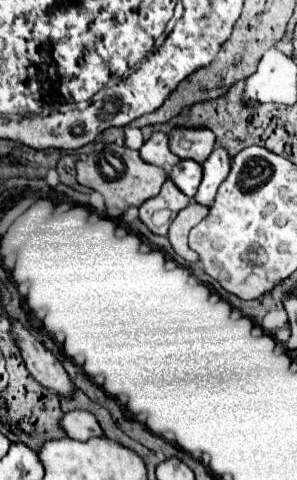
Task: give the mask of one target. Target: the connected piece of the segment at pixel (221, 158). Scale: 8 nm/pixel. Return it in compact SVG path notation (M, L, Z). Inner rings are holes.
M216 147L210 153L210 157L202 163L202 169L204 169L204 177L202 177L202 183L192 199L194 199L194 203L210 207L220 183L224 181L224 177L228 177L228 171L230 171L228 153L222 147Z

